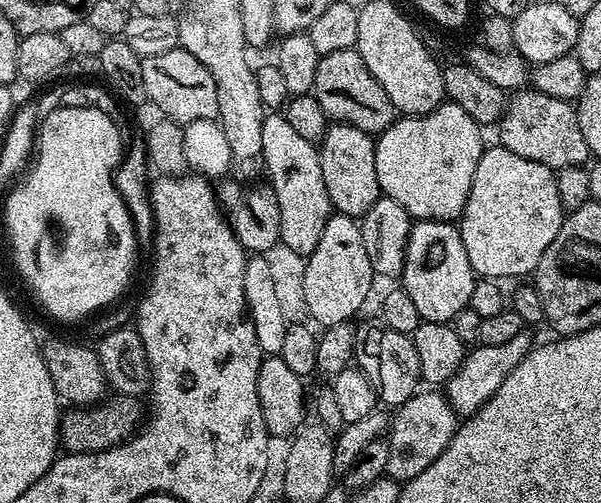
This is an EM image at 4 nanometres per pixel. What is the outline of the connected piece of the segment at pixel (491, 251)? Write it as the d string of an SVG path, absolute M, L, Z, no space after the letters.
M500 147L482 152L479 167L475 167L471 195L467 195L465 210L459 218L463 247L467 247L467 259L471 259L478 278L528 278L539 259L543 259L543 251L559 235L562 220L554 170Z

